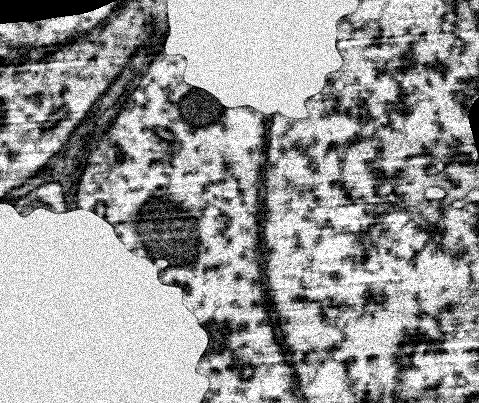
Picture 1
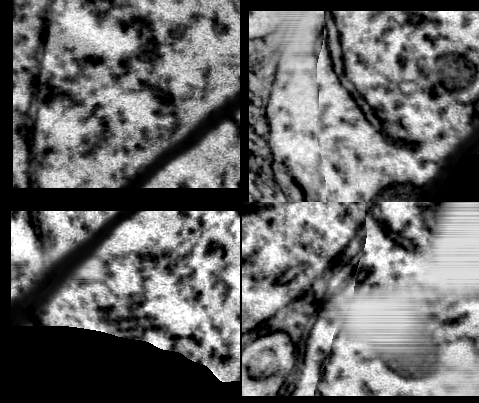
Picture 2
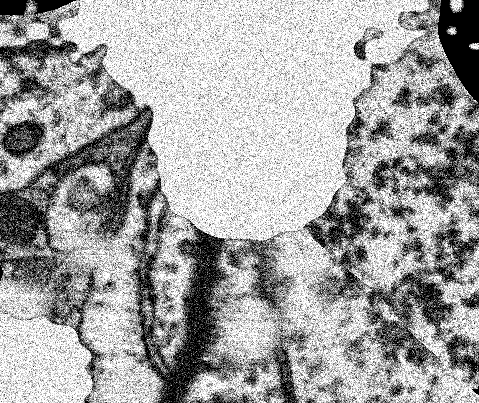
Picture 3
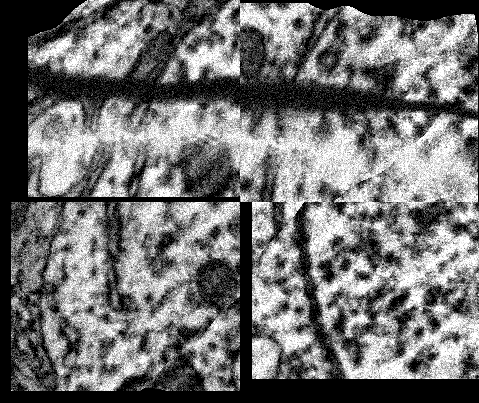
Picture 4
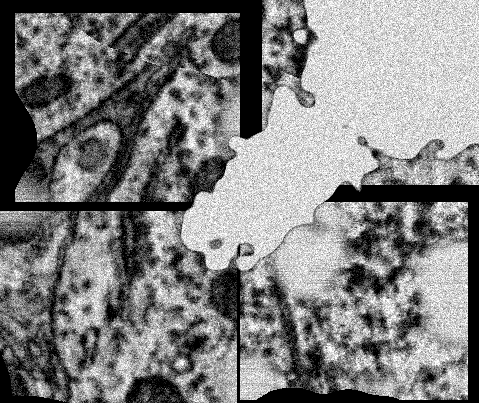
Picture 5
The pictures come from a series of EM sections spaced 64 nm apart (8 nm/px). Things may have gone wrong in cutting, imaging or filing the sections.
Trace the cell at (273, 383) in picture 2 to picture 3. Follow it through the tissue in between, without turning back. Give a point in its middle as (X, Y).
(83, 200)

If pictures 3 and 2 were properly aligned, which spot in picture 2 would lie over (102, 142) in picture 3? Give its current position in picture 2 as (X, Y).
(280, 313)

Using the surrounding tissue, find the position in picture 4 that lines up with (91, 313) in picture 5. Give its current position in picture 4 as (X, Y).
(78, 305)

